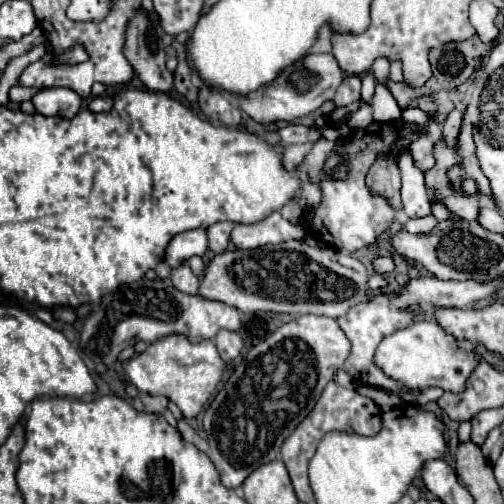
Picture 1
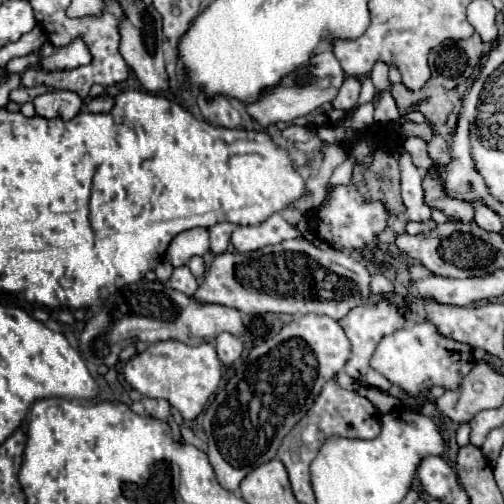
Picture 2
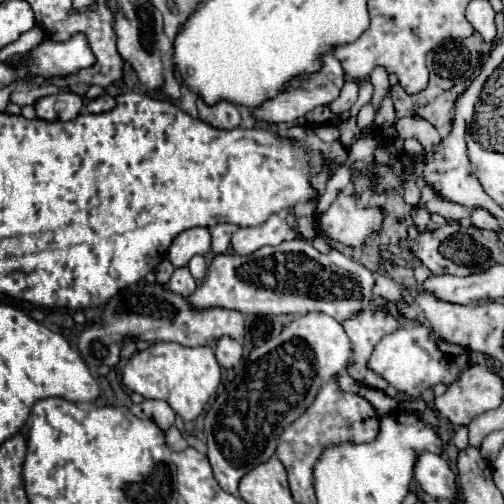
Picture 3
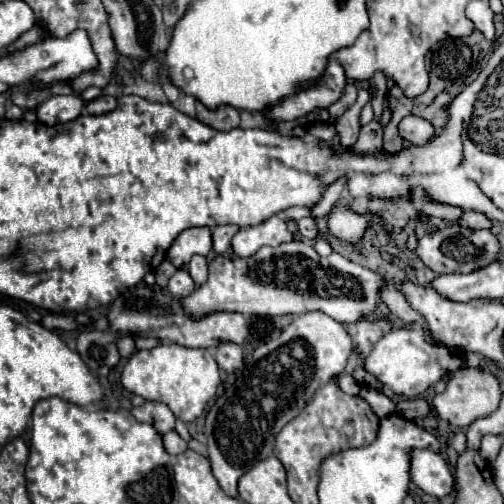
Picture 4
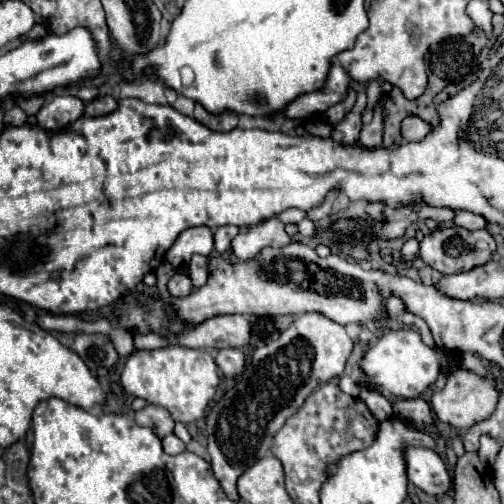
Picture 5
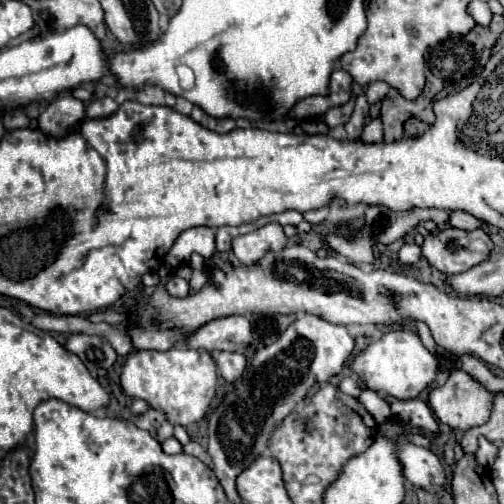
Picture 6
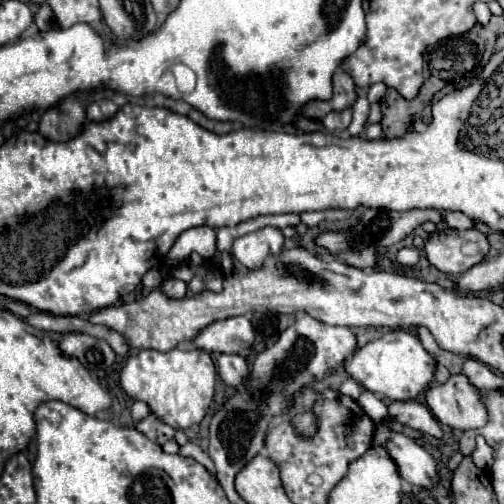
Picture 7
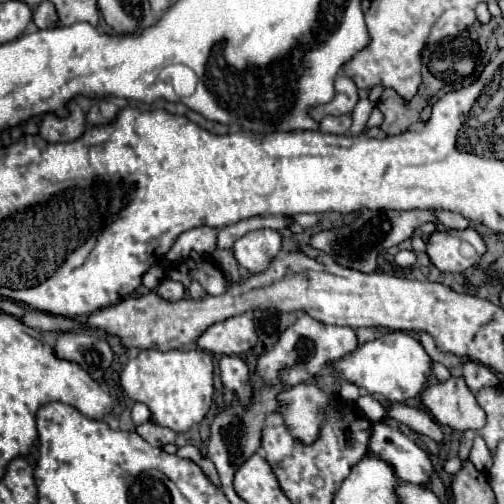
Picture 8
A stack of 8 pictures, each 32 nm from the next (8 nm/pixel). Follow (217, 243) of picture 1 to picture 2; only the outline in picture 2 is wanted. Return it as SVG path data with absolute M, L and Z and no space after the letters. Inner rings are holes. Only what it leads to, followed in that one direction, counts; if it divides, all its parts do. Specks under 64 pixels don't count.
M220 222L220 224L214 224L212 228L208 228L210 232L210 250L214 254L222 254L226 252L228 244L230 244L230 234L236 226L232 222Z

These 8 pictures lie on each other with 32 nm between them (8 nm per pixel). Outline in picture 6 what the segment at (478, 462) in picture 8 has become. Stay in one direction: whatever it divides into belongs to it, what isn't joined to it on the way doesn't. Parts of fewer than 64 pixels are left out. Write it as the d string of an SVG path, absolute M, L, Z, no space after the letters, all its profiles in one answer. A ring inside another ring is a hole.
M480 436L478 438L478 442L480 442L480 448L476 450L476 460L482 464L482 466L492 466L494 464L494 460L496 460L496 452L498 452L498 446L496 444L492 444L488 438L484 438L484 436Z

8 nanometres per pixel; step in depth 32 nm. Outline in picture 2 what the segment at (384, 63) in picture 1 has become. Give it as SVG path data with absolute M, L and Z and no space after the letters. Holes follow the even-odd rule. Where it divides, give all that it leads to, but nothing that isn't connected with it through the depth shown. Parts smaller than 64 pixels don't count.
M376 62L374 68L372 68L372 74L370 74L374 86L378 90L388 90L390 88L390 80L388 80L388 64L384 62Z

